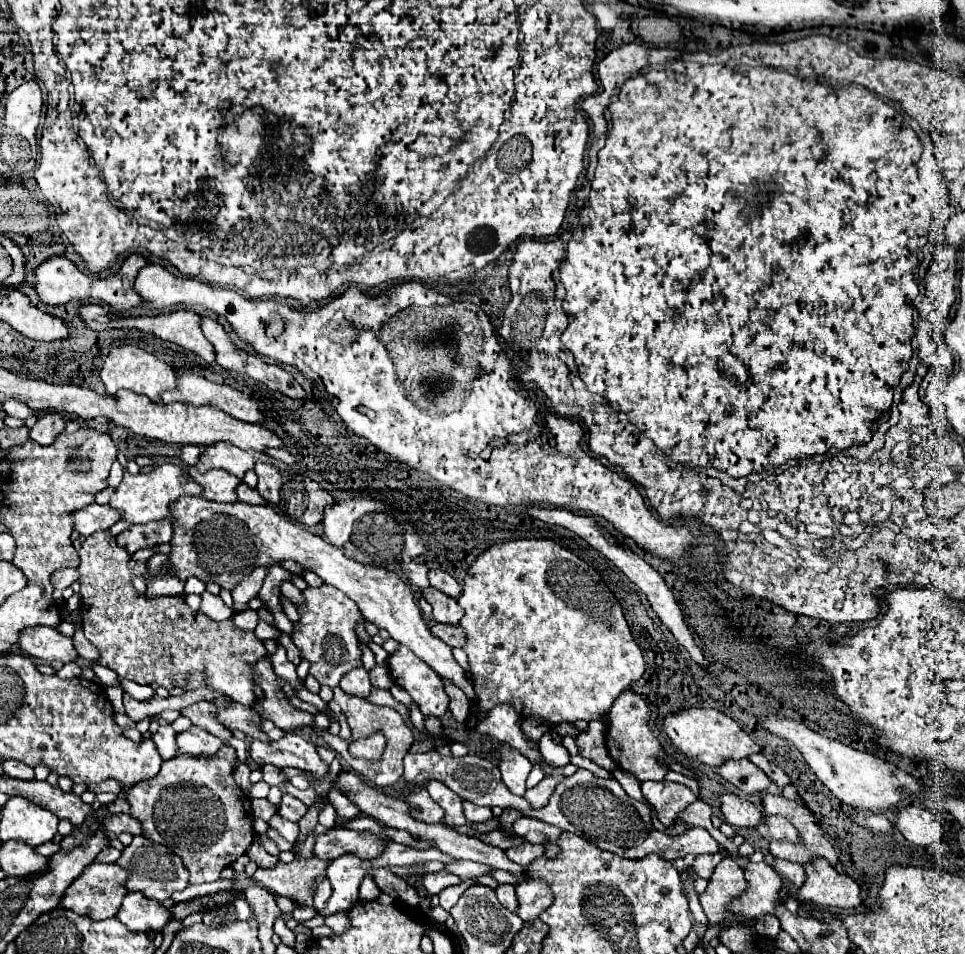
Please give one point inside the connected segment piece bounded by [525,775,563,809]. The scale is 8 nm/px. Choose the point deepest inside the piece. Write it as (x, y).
(539, 796)

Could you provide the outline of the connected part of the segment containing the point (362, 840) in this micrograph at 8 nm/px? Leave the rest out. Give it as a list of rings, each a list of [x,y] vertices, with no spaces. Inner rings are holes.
[[[331,829],[315,839],[313,855],[317,859],[335,859],[345,853],[353,853],[361,859],[375,859],[381,855],[387,839],[379,839],[373,833],[357,833],[351,829]]]

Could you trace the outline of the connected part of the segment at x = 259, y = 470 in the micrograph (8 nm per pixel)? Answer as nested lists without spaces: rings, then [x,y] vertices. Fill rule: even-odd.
[[[257,461],[253,471],[257,473],[259,477],[259,485],[257,485],[257,491],[273,505],[279,503],[279,491],[281,491],[281,485],[283,485],[283,477],[281,477],[281,469],[271,465],[271,463],[263,463],[263,461]]]

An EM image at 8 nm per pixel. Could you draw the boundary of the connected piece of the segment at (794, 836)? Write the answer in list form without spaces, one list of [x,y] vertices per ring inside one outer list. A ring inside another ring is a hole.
[[[765,815],[765,825],[757,827],[759,833],[763,837],[771,837],[771,839],[785,839],[789,843],[801,843],[799,833],[793,829],[793,825],[783,819],[783,817],[767,817]]]

